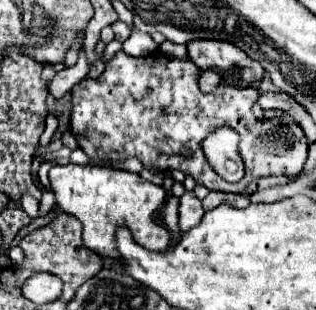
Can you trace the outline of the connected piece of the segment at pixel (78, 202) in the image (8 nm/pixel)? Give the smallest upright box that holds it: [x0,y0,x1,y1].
[49,165,169,263]

